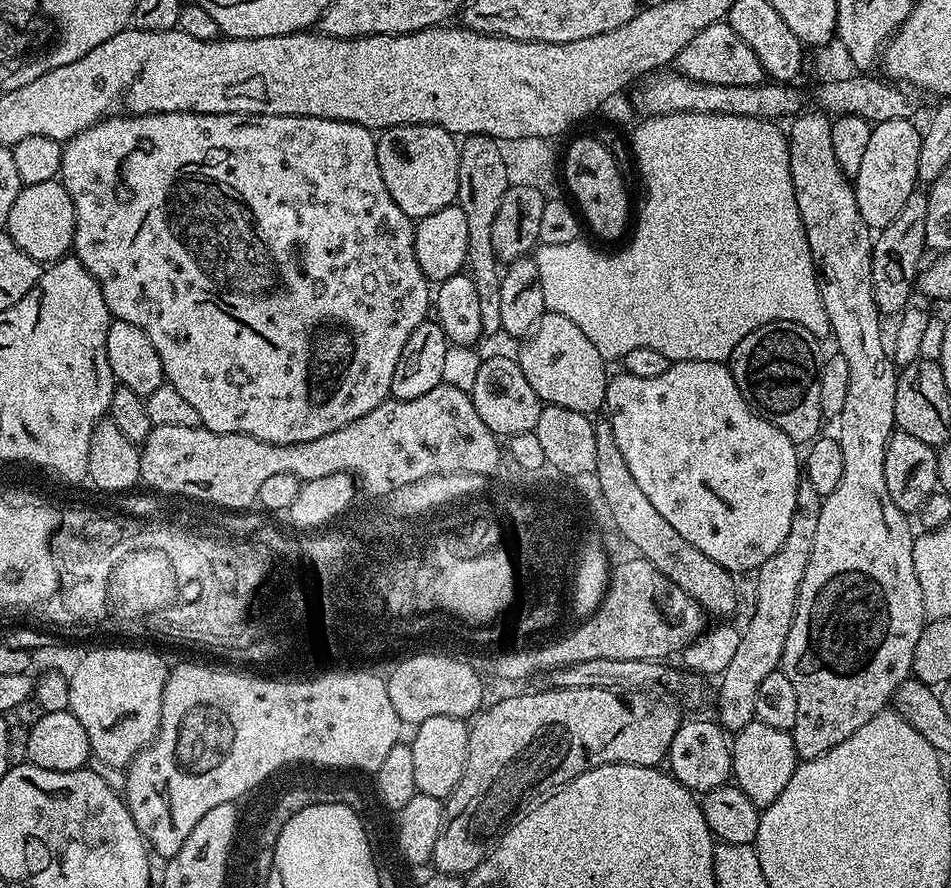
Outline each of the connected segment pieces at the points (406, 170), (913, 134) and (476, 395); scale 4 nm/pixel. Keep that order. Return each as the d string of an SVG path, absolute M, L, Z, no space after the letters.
M400 124L397 128L385 128L379 133L376 153L378 170L382 170L382 182L386 182L386 190L390 190L390 198L398 202L398 210L402 210L402 214L419 222L438 210L451 208L456 204L460 144L457 137L447 132L445 128L433 124Z
M907 119L872 124L870 142L866 146L866 155L862 157L862 167L854 177L854 187L858 210L873 230L897 223L912 191L918 188L918 154L922 132L912 123L911 119Z
M508 356L486 357L476 368L470 395L474 402L474 410L478 410L482 422L486 422L488 429L497 438L536 431L542 402L538 394L534 394L534 386L526 382L526 374L522 374L519 359L512 357L511 360Z

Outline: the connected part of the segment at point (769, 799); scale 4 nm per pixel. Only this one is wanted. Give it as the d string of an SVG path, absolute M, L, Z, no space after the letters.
M754 719L735 733L730 743L734 784L760 810L769 808L782 794L786 782L790 782L790 774L794 774L798 763L791 732L774 730L774 726L766 726L766 722Z

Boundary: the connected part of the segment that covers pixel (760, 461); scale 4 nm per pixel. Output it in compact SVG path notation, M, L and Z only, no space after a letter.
M677 360L658 378L634 378L620 370L606 386L604 408L612 423L614 442L634 474L634 482L650 498L654 510L706 558L714 558L726 571L755 573L774 555L790 534L790 522L798 502L802 479L802 456L778 426L774 426L749 404L738 390L732 369L724 362Z

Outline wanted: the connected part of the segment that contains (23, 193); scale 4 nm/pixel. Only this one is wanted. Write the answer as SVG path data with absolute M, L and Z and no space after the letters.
M54 179L21 187L18 198L14 198L14 206L10 206L6 231L10 238L14 238L18 250L26 250L30 258L34 258L41 266L47 266L63 260L72 252L75 229L74 202L70 202L70 194L59 179Z

